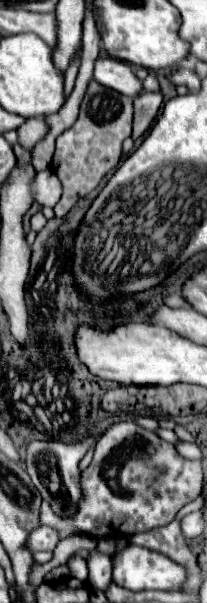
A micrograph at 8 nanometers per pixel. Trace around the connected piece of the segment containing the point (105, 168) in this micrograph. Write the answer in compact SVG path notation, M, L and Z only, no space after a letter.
M96 80L88 82L86 94L80 104L80 116L74 122L72 128L62 132L56 140L56 152L52 160L52 170L56 172L58 166L58 178L64 186L64 194L60 202L56 204L54 212L56 216L66 216L66 212L88 192L92 192L102 178L118 168L120 156L122 156L122 142L132 132L132 98L114 92L112 88L106 88L98 84Z

